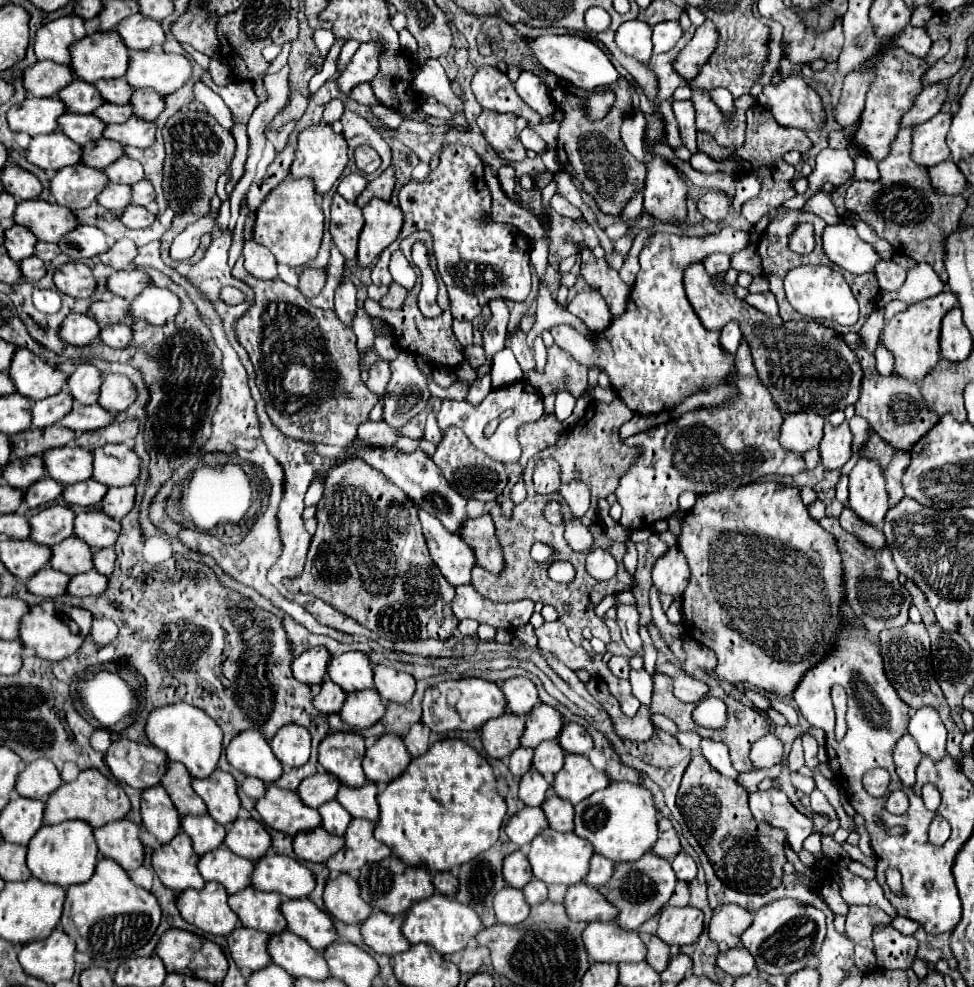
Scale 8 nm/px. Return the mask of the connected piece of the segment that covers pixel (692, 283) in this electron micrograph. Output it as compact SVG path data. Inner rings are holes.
M702 261L686 267L684 289L690 305L706 329L718 331L730 319L740 323L742 333L750 345L756 371L784 413L814 411L822 417L828 417L832 411L842 411L844 407L858 401L862 369L856 353L844 345L842 335L834 329L810 319L782 321L780 317L764 315L746 301L740 301L734 295L734 285L730 285L722 275L710 275ZM716 283L722 283L726 291L716 291Z

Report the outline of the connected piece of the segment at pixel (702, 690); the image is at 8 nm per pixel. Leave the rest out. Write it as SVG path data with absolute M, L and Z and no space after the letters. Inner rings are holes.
M662 663L662 665L656 665L656 671L660 673L666 673L672 677L674 681L674 695L680 699L680 701L686 701L686 703L696 703L696 701L702 701L704 697L708 697L708 685L704 681L698 681L694 679L692 675L688 675L682 667L678 667L676 663Z

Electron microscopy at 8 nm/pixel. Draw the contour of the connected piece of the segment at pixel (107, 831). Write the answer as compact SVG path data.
M120 819L94 829L94 837L104 857L114 859L126 871L134 871L144 861L140 829L142 825L136 825L130 819Z

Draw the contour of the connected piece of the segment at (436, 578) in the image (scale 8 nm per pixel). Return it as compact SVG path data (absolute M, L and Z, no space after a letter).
M346 461L334 467L326 475L324 485L324 497L320 499L316 513L318 529L312 537L306 567L300 577L288 583L288 589L324 599L344 611L344 615L378 633L382 639L448 639L458 625L458 619L450 609L454 587L444 579L440 569L432 565L410 497L402 489L396 489L384 473L364 461Z

